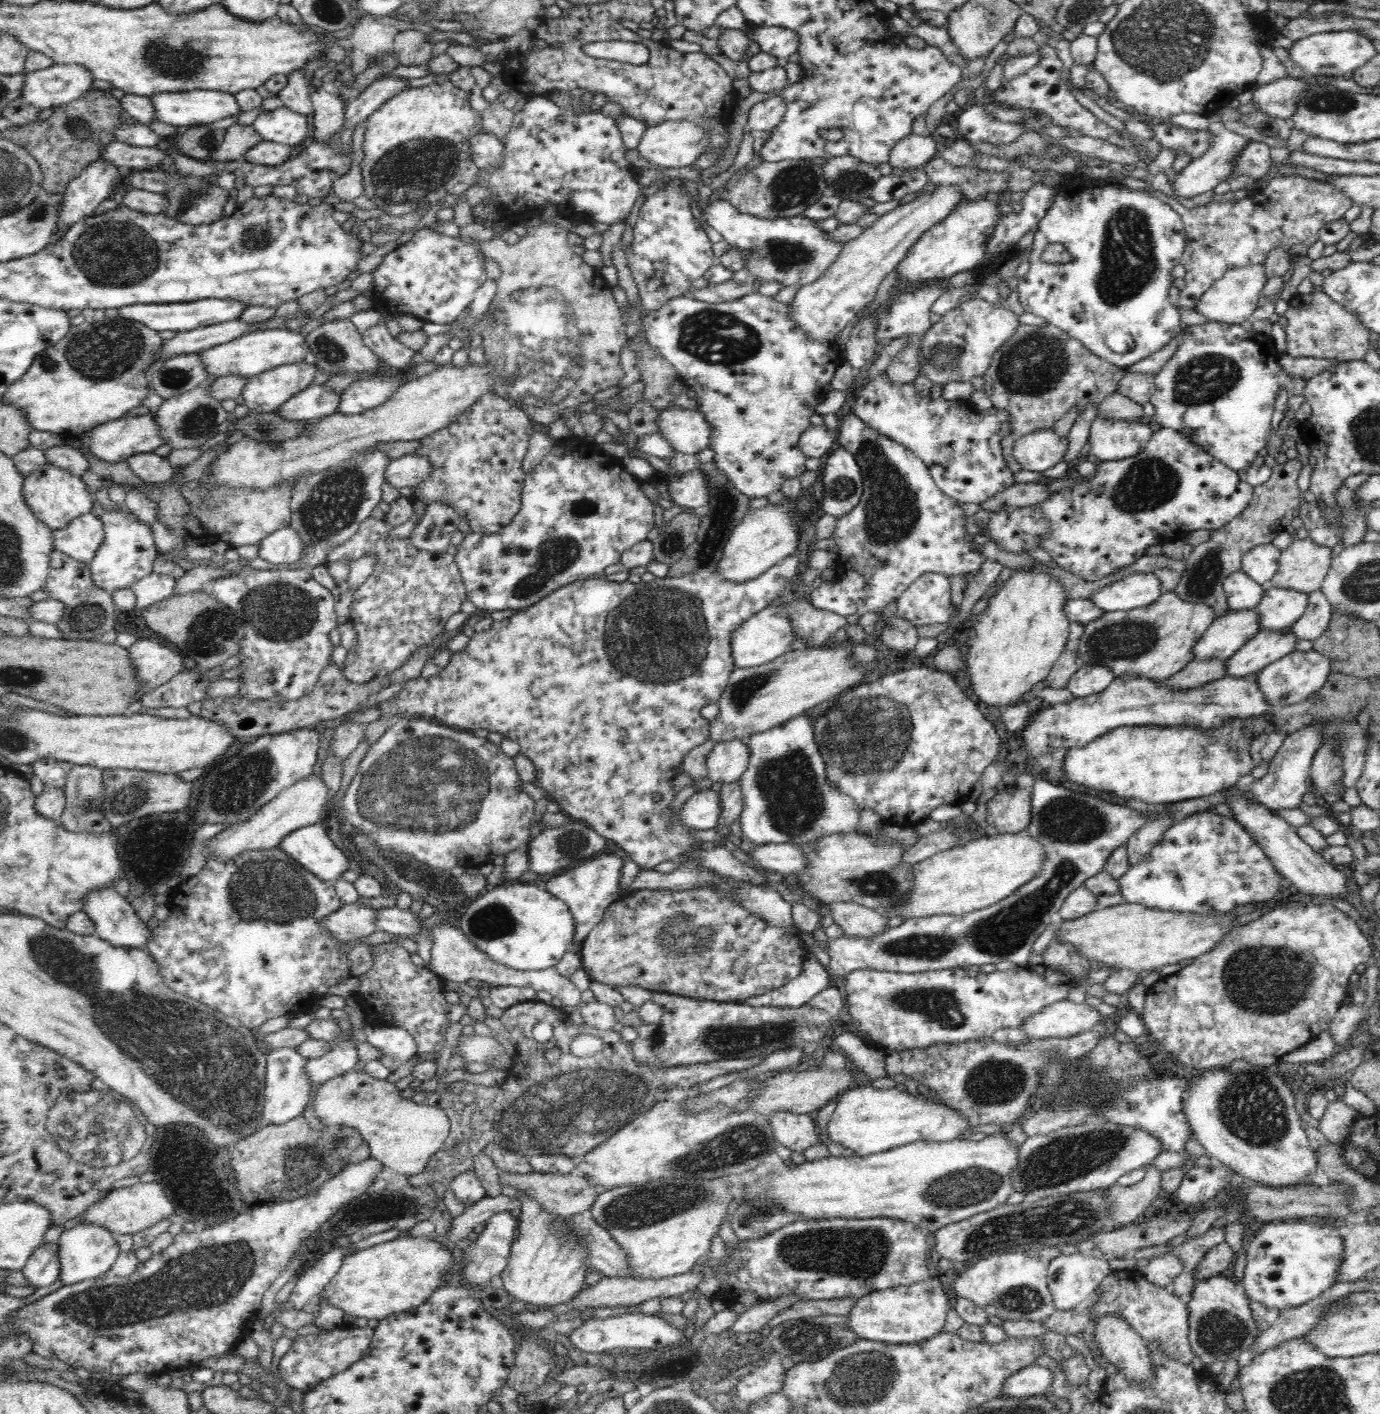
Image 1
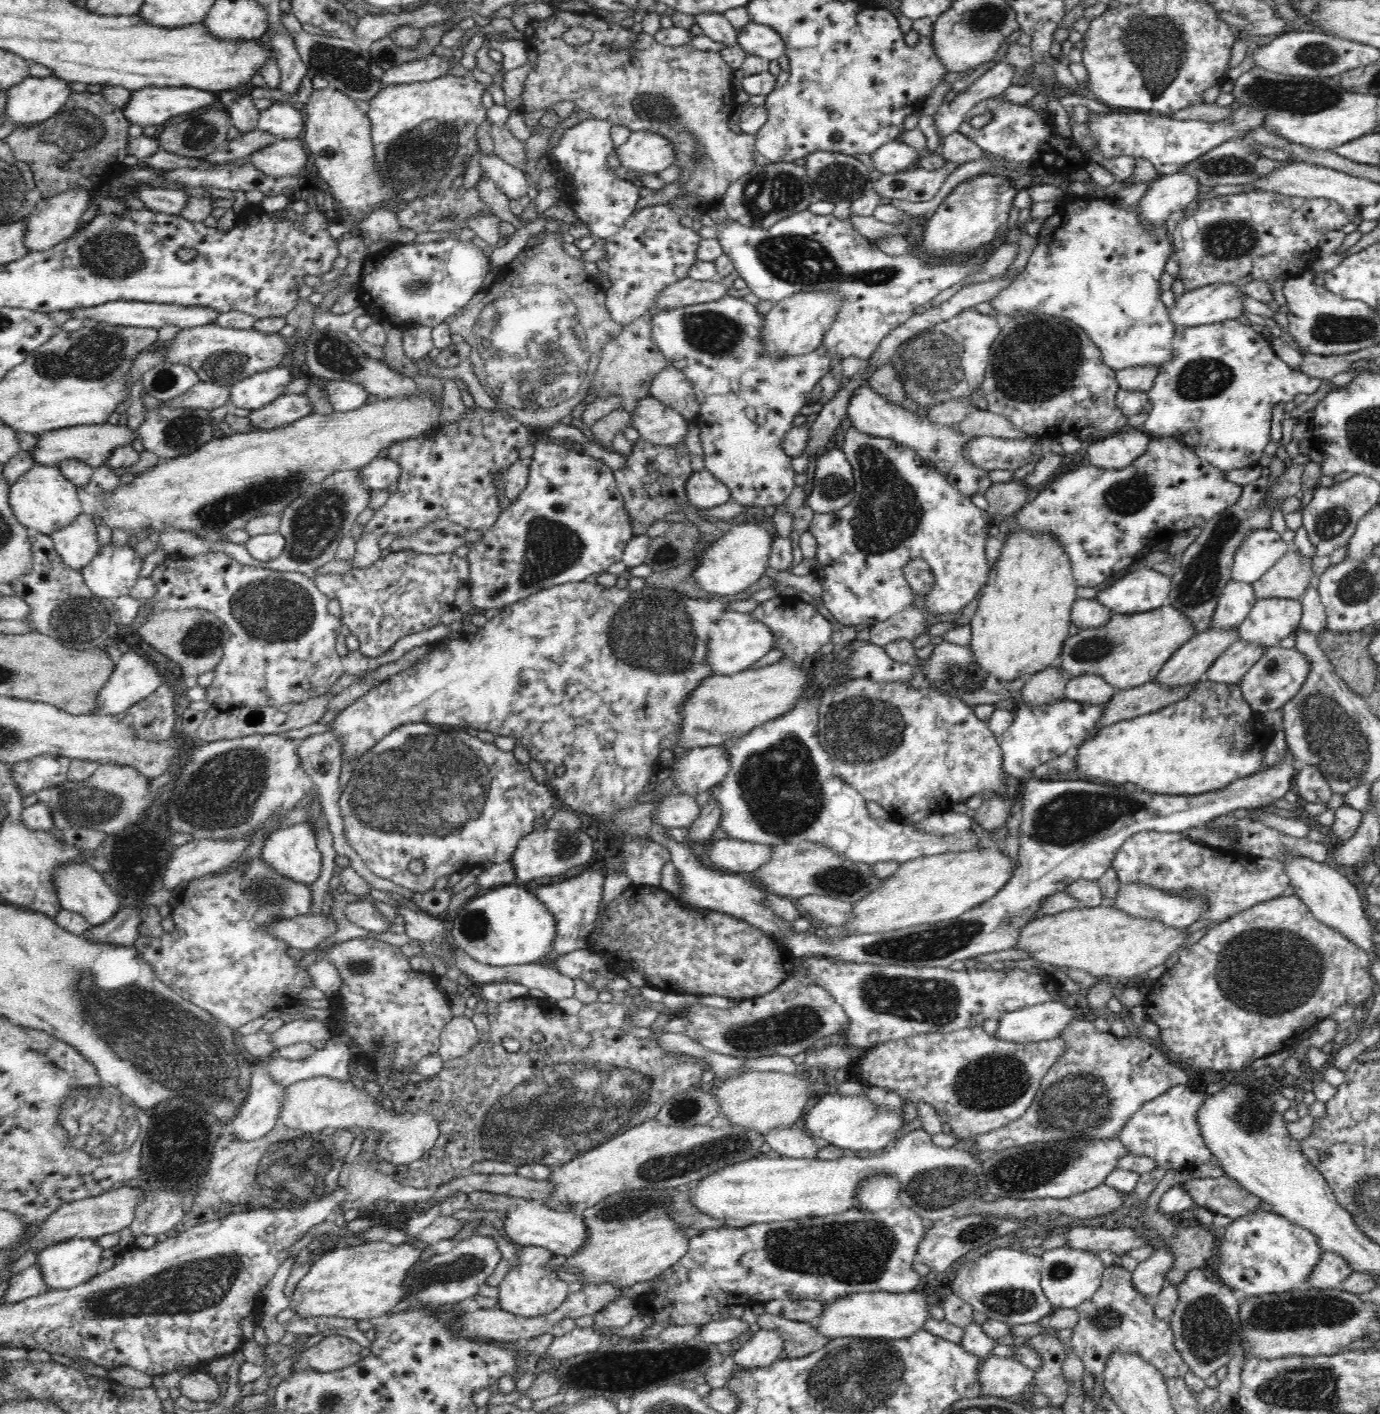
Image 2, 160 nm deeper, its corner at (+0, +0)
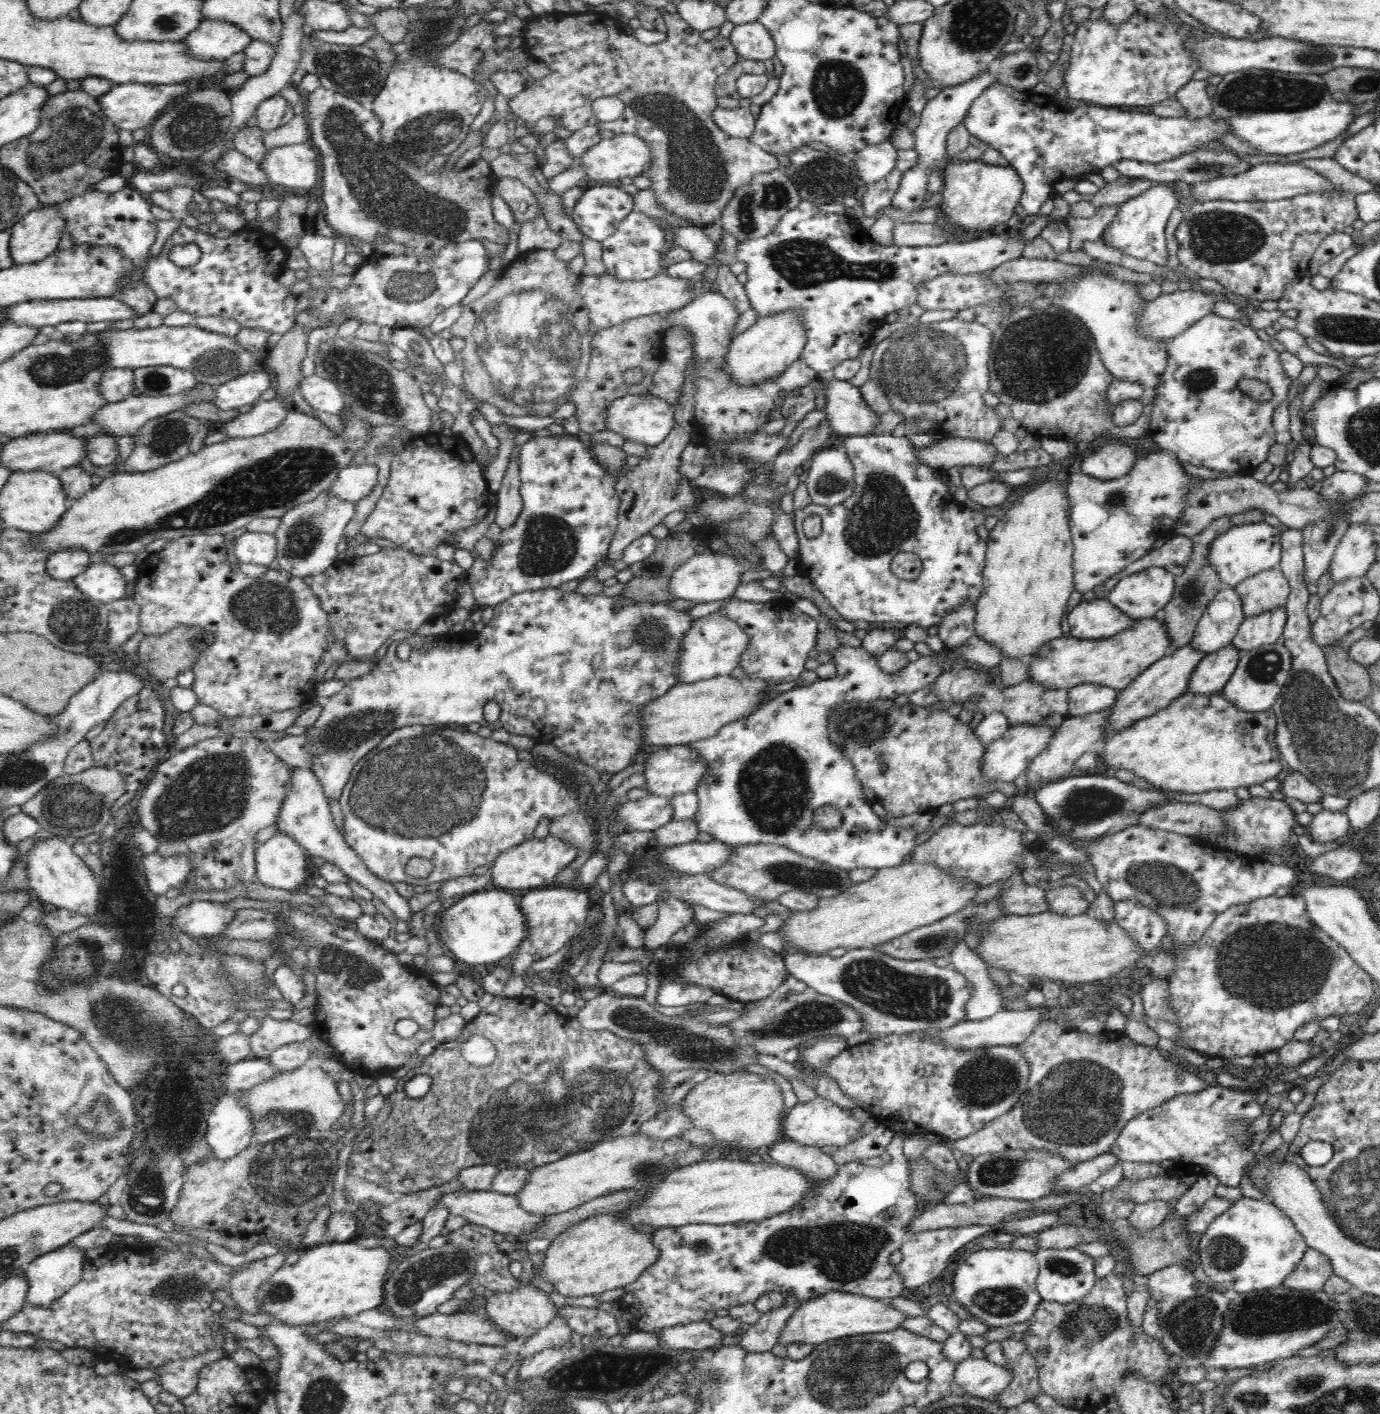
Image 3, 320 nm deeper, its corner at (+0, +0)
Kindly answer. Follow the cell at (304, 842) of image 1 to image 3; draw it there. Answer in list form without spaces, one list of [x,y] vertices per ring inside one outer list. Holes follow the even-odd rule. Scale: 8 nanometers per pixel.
[[[275,833],[270,840],[256,846],[255,872],[260,879],[260,884],[266,887],[297,891],[305,886],[311,878],[308,875],[306,864],[308,857],[308,853],[294,839],[282,833]]]

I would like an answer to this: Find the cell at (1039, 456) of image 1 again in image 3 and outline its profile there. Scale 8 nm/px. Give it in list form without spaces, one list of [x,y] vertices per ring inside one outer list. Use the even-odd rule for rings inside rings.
[[[948,437],[933,442],[926,448],[915,448],[913,451],[920,463],[941,471],[954,466],[992,468],[995,457],[1000,454],[993,444],[986,444],[973,438],[958,437]]]

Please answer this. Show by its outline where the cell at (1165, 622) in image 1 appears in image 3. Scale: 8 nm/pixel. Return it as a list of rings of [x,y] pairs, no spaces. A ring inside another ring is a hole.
[[[1160,615],[1133,620],[1130,628],[1110,638],[1086,640],[1062,636],[1044,642],[1028,656],[1028,679],[1052,690],[1070,689],[1090,682],[1115,688],[1119,692],[1144,669],[1168,654],[1170,646],[1165,622]]]

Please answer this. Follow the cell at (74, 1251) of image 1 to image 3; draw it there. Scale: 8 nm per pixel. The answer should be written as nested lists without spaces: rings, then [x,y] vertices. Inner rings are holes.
[[[64,1245],[56,1250],[44,1253],[28,1263],[28,1268],[22,1272],[28,1281],[28,1296],[26,1304],[42,1309],[49,1308],[55,1301],[58,1301],[70,1288],[82,1280],[82,1271],[87,1257],[84,1250],[76,1246]]]

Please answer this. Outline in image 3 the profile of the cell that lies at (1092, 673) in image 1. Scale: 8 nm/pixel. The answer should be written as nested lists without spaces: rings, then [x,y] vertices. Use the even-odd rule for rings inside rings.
[[[1078,684],[1068,689],[1069,714],[1072,717],[1102,712],[1111,707],[1116,700],[1118,691],[1115,688],[1099,684]]]

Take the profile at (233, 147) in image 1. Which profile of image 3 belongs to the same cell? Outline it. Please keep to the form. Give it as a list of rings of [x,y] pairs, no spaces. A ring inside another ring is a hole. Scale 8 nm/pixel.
[[[305,114],[294,115],[292,120],[285,126],[268,131],[263,136],[266,150],[272,150],[278,146],[288,146],[291,144],[302,144],[310,142],[310,133],[308,130],[309,122]]]

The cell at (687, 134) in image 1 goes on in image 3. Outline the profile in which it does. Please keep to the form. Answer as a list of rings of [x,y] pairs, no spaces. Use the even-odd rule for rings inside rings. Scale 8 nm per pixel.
[[[630,134],[614,135],[610,139],[602,139],[600,142],[593,144],[588,150],[576,160],[586,171],[583,181],[587,184],[598,184],[601,182],[618,183],[620,178],[629,176],[632,179],[641,174],[644,169],[651,167],[652,164],[651,150],[648,145],[637,136]]]

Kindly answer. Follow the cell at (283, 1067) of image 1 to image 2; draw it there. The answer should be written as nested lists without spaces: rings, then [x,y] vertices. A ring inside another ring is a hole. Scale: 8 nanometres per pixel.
[[[265,1063],[256,1065],[250,1083],[248,1096],[227,1124],[233,1138],[244,1142],[266,1136],[275,1128],[286,1092],[286,1087],[272,1081]]]

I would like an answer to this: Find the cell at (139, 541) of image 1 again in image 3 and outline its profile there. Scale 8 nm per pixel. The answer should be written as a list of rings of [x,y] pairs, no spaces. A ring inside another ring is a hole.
[[[104,561],[90,564],[73,581],[80,592],[106,606],[121,600],[126,593],[127,580],[120,569]]]

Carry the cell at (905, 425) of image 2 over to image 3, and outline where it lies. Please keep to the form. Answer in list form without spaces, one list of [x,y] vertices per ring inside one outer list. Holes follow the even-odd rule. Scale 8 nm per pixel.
[[[820,377],[814,381],[816,392],[824,389],[826,418],[833,432],[842,437],[851,437],[868,435],[868,432],[874,431],[880,414],[868,409],[860,388],[845,380],[830,379],[828,384],[824,384]]]

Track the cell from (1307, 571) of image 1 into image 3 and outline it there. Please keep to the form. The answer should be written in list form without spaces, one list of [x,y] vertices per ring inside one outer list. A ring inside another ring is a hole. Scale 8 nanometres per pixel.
[[[1270,568],[1241,580],[1235,589],[1237,595],[1242,598],[1244,616],[1248,618],[1284,607],[1291,586],[1280,568]]]

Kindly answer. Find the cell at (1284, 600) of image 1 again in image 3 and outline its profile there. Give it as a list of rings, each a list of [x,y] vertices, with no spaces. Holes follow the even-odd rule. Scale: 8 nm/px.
[[[1286,606],[1248,616],[1233,638],[1233,647],[1240,651],[1251,651],[1262,645],[1275,643],[1283,635],[1286,619]]]

